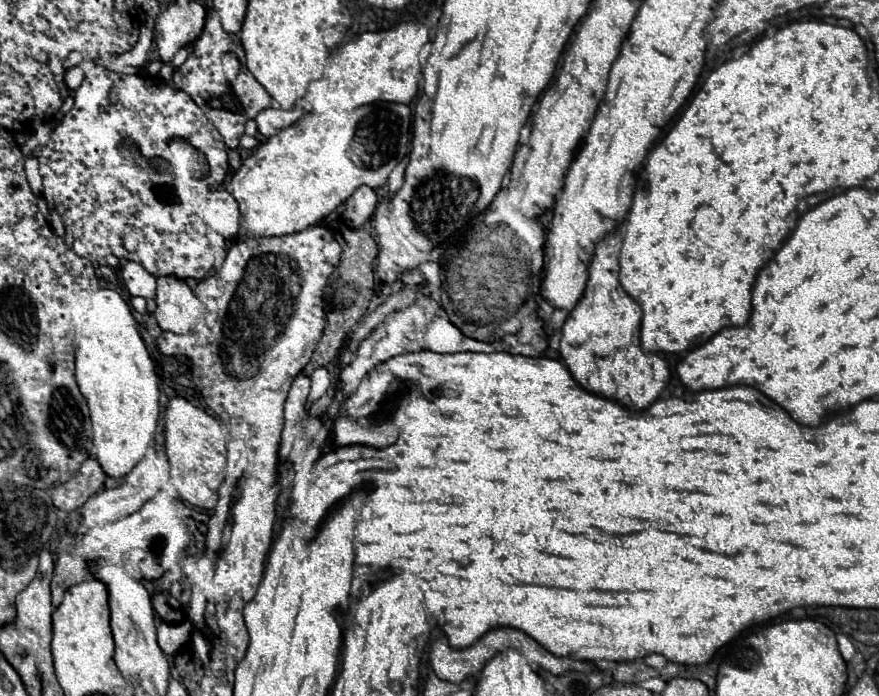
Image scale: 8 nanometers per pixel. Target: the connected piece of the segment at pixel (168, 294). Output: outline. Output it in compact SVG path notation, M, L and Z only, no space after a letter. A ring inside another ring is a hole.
M175 276L157 278L155 320L161 330L191 334L203 318L203 304L195 292Z

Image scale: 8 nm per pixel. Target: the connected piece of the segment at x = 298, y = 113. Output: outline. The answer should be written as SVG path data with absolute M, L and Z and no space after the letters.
M299 102L297 108L293 110L275 110L275 108L267 108L263 110L255 122L257 122L257 128L259 128L259 134L269 138L273 134L277 134L281 128L285 126L291 126L291 124L297 124L297 120L301 120L301 116L307 112L307 106L305 102Z

